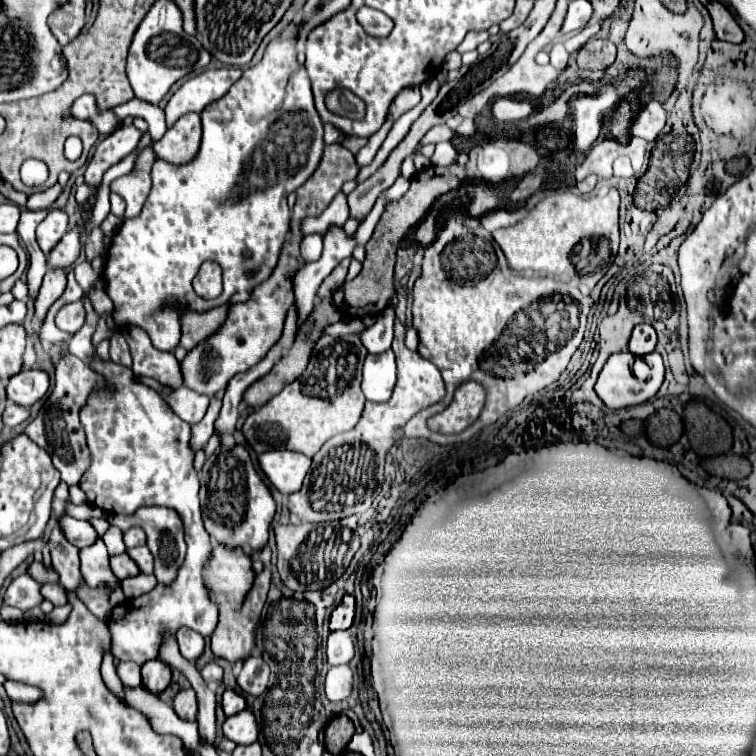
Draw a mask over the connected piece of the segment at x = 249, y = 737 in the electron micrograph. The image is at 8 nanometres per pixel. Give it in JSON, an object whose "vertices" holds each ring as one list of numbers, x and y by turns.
{"vertices":[[242,710,240,714,228,716,222,724,224,736,236,744,252,744,258,738,258,724,250,710]]}

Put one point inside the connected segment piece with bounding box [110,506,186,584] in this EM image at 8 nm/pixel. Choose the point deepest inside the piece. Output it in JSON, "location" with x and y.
{"location":[165,532]}

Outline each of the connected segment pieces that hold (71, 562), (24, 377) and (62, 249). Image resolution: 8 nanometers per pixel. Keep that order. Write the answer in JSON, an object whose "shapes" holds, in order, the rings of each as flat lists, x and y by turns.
{"shapes":[[[56,522,56,528,52,528,52,532,50,532,48,548,50,548,52,566,54,566,54,570,58,572,58,582,60,582,60,586,66,588,66,590,74,590,74,588,82,582,78,548,72,546,72,544,64,538,58,522]],[[28,370,28,372,18,372,16,376,10,378,6,394,10,402,30,408,34,402,44,398,48,388,50,388,50,378,44,370]],[[70,230,48,254,48,268,66,270,78,260,78,256,80,256,80,236,78,230]]]}

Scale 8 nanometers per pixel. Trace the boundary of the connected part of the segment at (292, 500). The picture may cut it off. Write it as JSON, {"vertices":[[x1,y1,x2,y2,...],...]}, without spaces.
{"vertices":[[302,488,288,498,288,510,304,522,314,522,314,510,312,510,312,504,310,504,308,488]]}

